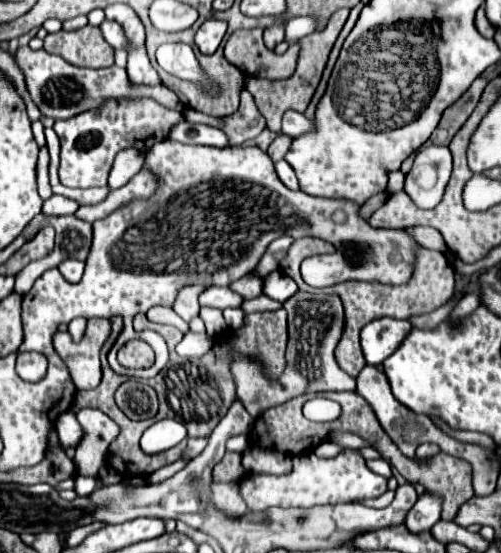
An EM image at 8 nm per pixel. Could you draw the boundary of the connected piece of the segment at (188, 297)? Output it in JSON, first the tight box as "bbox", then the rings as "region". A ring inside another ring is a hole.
{"bbox":[173,288,205,322],"region":[[[181,288],[179,296],[177,296],[177,304],[173,304],[173,310],[175,310],[185,322],[191,322],[195,316],[199,316],[197,296],[199,296],[203,290],[205,290],[205,288]]]}

